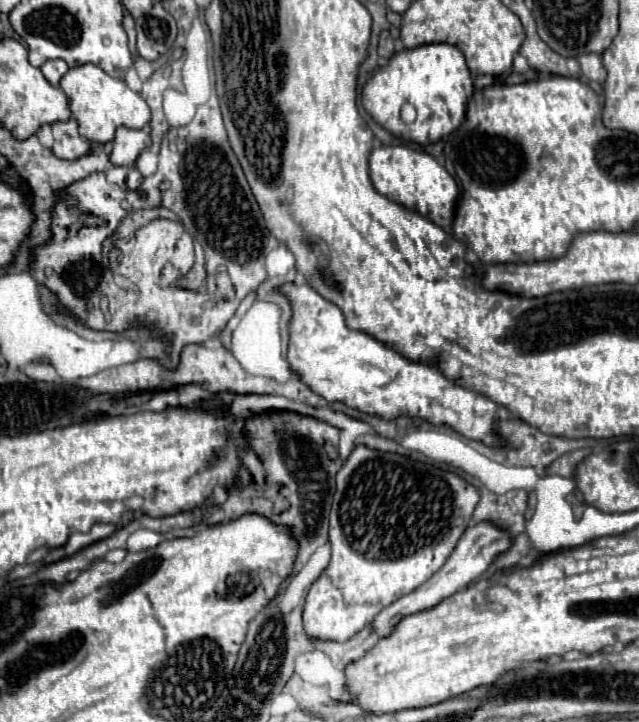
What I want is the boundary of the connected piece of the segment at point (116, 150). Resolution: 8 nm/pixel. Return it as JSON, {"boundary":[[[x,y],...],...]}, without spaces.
{"boundary":[[[125,126],[117,128],[117,136],[113,140],[113,152],[111,162],[115,166],[127,166],[131,168],[137,160],[137,156],[151,146],[151,136],[145,130],[129,130]]]}

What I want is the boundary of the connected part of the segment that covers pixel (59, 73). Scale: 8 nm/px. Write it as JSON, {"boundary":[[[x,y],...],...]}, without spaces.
{"boundary":[[[49,60],[47,64],[43,64],[41,72],[43,76],[49,80],[49,84],[53,86],[59,86],[59,80],[65,76],[65,72],[69,70],[67,62],[65,60]]]}

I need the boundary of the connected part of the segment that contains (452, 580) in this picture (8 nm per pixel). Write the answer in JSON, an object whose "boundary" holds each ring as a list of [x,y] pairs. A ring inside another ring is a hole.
{"boundary":[[[479,522],[479,524],[473,524],[471,528],[465,530],[465,534],[461,536],[461,540],[457,542],[455,550],[451,552],[451,556],[447,558],[447,562],[441,566],[441,570],[437,574],[433,574],[433,578],[429,578],[425,584],[421,584],[417,590],[413,590],[411,594],[399,598],[397,602],[393,602],[391,606],[387,606],[385,610],[381,610],[377,614],[377,618],[373,620],[373,630],[377,636],[385,636],[389,634],[389,630],[393,630],[393,626],[409,616],[409,614],[415,614],[415,612],[421,612],[421,610],[429,610],[433,606],[437,606],[437,602],[441,602],[443,598],[455,594],[457,590],[461,588],[467,588],[471,582],[475,582],[487,568],[489,564],[501,554],[505,552],[507,548],[511,546],[511,536],[509,532],[505,530],[499,530],[495,524],[491,522]]]}

